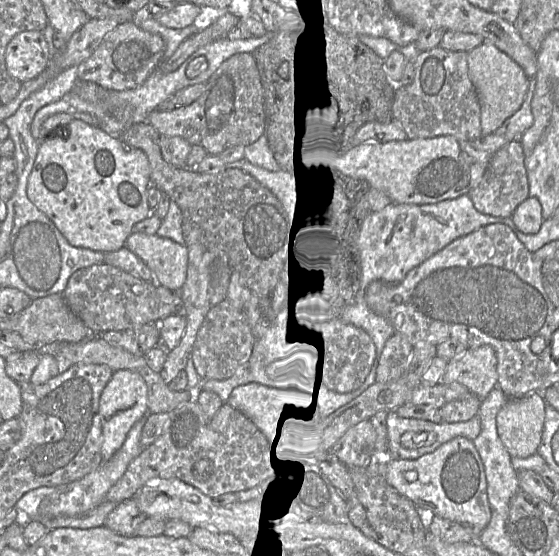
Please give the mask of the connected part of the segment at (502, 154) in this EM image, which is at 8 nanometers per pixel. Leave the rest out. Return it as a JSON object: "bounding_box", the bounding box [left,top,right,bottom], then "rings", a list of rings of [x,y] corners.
{"bounding_box":[467,139,529,217],"rings":[[[518,139],[508,142],[492,154],[482,179],[467,194],[479,212],[494,217],[511,217],[517,206],[529,197],[524,153]]]}

